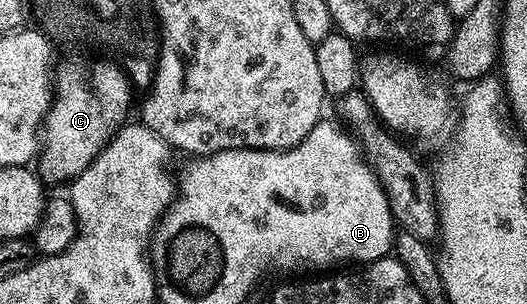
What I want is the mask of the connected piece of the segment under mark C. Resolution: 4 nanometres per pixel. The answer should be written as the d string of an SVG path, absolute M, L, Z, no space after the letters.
M67 61L61 65L53 77L53 100L47 110L47 117L43 120L41 152L37 157L37 172L48 186L59 185L62 181L74 181L85 171L85 167L93 163L93 159L97 159L97 155L128 120L127 108L131 105L131 93L133 94L124 70L122 73L115 65L106 65L103 61L93 62L91 69L87 69L83 61Z

